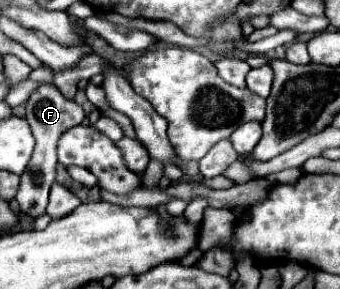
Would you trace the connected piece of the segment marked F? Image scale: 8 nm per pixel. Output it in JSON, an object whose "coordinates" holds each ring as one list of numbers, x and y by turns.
{"coordinates":[[40,85,26,103,26,121,30,123,32,135,36,139,36,149,26,165,26,171,20,177,20,187,16,193,16,201,20,209,32,217,40,217,46,211,48,191,56,179,56,147,60,137,70,129,84,121,84,109,76,103,66,99,54,85]]}

